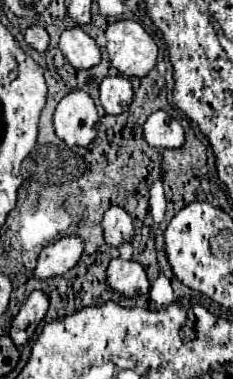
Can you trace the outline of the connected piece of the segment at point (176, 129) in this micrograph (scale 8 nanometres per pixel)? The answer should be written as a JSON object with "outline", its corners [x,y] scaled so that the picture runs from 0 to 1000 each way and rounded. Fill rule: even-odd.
{"outline":[[[661,293],[618,325],[618,367],[678,393],[755,393],[790,383],[790,340],[712,293]]]}

